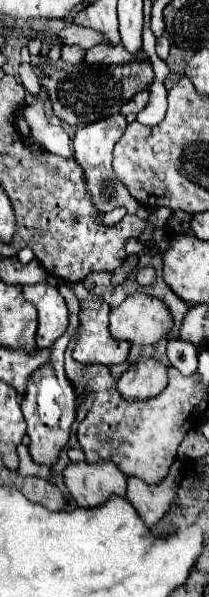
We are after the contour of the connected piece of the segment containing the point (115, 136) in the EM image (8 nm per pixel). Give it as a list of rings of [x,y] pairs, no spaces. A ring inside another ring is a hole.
[[[114,115],[110,119],[102,119],[102,121],[96,121],[96,123],[90,123],[86,127],[76,129],[76,137],[74,137],[72,145],[74,145],[74,159],[78,161],[78,165],[82,165],[84,173],[86,173],[88,189],[90,191],[112,191],[110,195],[102,195],[102,201],[118,201],[118,205],[134,207],[134,211],[130,211],[130,213],[136,215],[140,203],[112,175],[112,149],[114,149],[116,141],[122,137],[124,129],[126,129],[126,117],[124,115]]]

